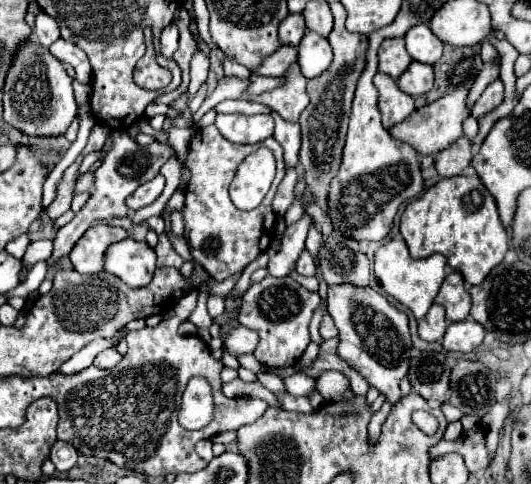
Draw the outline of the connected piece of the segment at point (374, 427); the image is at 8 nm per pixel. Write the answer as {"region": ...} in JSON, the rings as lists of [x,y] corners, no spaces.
{"region":[[[386,400],[383,403],[381,409],[372,416],[370,423],[368,425],[370,443],[376,443],[378,441],[381,426],[386,420],[391,408],[391,404]]]}

